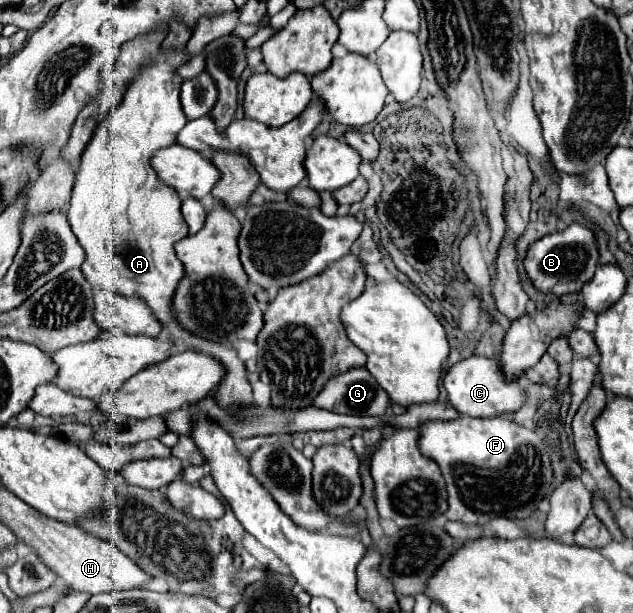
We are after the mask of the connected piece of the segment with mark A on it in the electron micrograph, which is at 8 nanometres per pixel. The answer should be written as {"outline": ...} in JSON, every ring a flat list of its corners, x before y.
{"outline":[[187,47,183,49,159,49,157,57,151,63,145,63,137,69,137,73,125,83,123,99,117,103,117,107,105,117,93,131,93,137,89,145,85,147,77,171,77,181,73,187,71,195,71,207,69,207,69,223,79,239,79,245,85,249,85,261,81,265,81,271,85,279,89,281,91,287,95,289,107,289,113,291,121,297,137,297,147,303,147,307,153,311,155,319,161,321,173,339,183,341,189,349,195,349,203,355,209,355,217,359,223,369,225,377,221,383,215,387,211,395,223,405,225,409,229,407,251,407,253,401,253,391,251,383,247,381,247,369,243,361,237,357,237,351,233,347,223,347,219,343,211,343,207,339,199,339,193,333,185,331,177,321,175,321,175,309,173,309,173,297,175,291,183,279,183,263,175,257,173,245,187,237,187,223,179,211,181,201,179,197,171,191,171,187,161,185,155,171,149,165,149,157,153,151,159,147,167,147,175,143,175,131,187,123,187,117,183,115,181,103,179,103,179,93,181,93,181,83,183,79,177,75,177,67,189,63,193,57,189,55]]}

